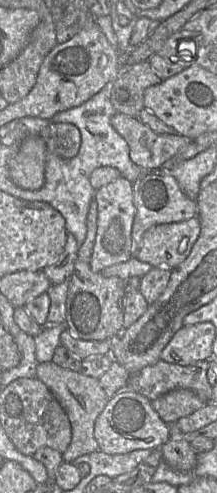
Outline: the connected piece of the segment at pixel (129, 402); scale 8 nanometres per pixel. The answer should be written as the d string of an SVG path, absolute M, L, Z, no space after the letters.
M124 389L112 397L97 417L94 437L100 451L106 454L125 454L140 449L159 449L170 439L170 428L143 395Z

